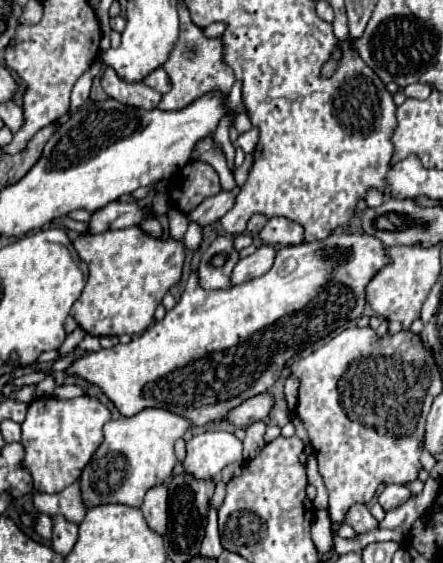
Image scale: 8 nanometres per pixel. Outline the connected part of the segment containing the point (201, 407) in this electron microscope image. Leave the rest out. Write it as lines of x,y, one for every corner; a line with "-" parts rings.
330,234
320,242
278,250
268,274
230,290
204,290
198,284
198,274
192,272
180,302
166,312
164,320
152,324
128,344
90,352
66,368
66,374
98,386
122,416
134,416
144,408
164,408
186,416
194,426
224,420
228,410
266,392
282,374
286,360
292,360
304,346
316,344
330,332
358,318
366,302
364,288
384,264
388,264
386,248
378,238
366,234

